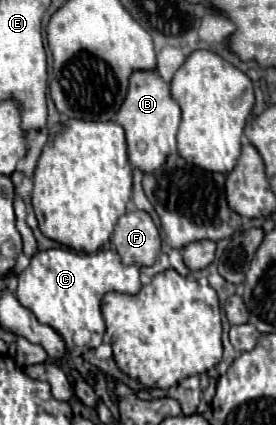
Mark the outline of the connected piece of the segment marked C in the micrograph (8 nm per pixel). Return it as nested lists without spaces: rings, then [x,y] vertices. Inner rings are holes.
[[[52,248],[40,250],[28,264],[26,270],[18,274],[18,300],[26,306],[40,324],[52,326],[66,342],[70,354],[82,356],[90,348],[98,348],[102,344],[106,326],[100,314],[100,302],[108,292],[122,294],[138,294],[142,288],[140,268],[124,266],[120,256],[114,250],[100,250],[94,254],[78,254],[72,250]],[[84,330],[84,344],[74,342],[74,336]]]

